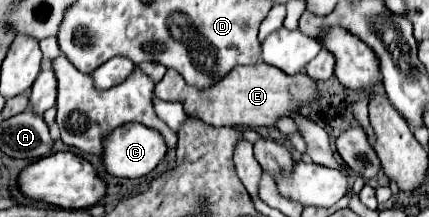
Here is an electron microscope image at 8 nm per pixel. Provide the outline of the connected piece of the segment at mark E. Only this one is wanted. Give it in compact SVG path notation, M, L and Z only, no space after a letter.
M255 63L247 67L231 69L223 81L219 79L209 89L189 85L175 69L167 69L165 77L155 85L155 93L163 101L179 101L187 115L197 117L215 127L273 127L281 115L289 115L303 103L317 97L315 81L305 73L287 75L267 63Z

